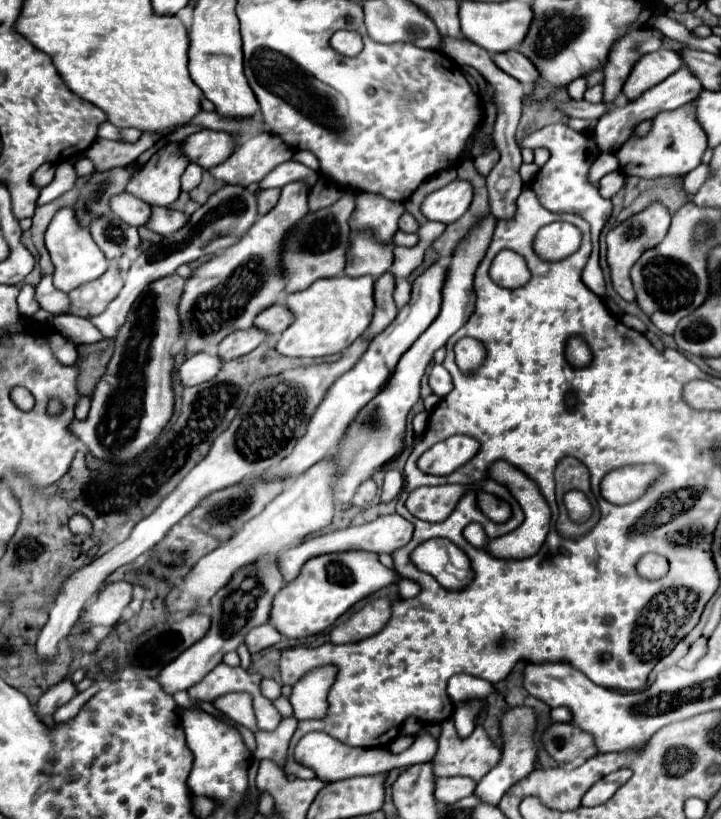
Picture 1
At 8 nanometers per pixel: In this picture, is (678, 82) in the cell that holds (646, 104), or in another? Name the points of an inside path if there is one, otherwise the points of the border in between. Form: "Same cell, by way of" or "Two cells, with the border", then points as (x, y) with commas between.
Same cell, by way of (661, 90)

